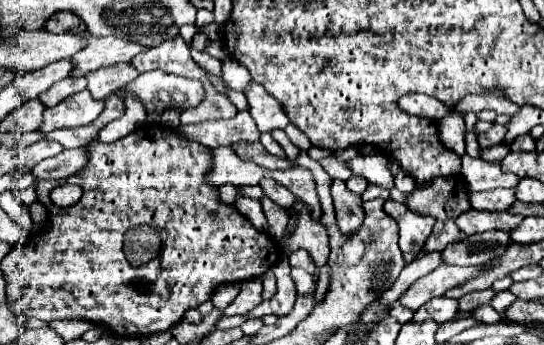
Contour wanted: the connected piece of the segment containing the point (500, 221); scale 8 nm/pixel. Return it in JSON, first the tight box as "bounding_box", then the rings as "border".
{"bounding_box":[457,209,523,235],"border":[[[469,209],[457,217],[457,227],[465,235],[473,235],[473,233],[483,233],[483,231],[491,231],[491,229],[511,231],[521,221],[523,221],[523,215],[509,215],[507,211],[505,213],[497,213],[497,211],[491,213],[491,211]]]}

